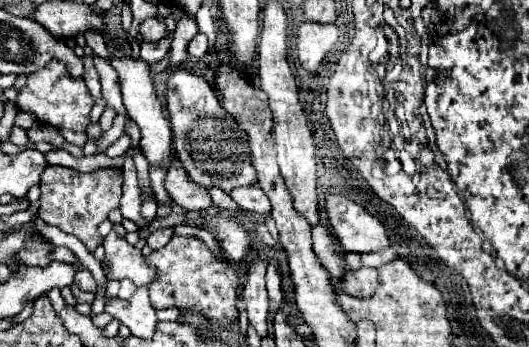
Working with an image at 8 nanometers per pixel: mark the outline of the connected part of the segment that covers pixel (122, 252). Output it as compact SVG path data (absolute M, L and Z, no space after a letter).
M104 239L106 255L102 259L102 269L108 279L132 279L138 287L154 279L156 271L144 265L144 257L138 249L132 249L126 239Z

